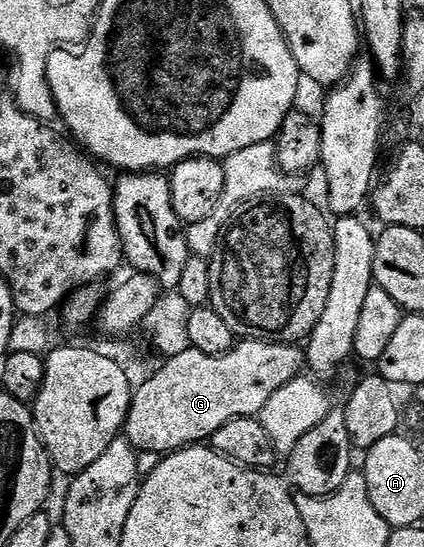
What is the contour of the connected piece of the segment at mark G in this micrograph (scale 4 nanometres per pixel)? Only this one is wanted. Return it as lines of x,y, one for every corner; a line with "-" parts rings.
247,339
238,342
225,355
208,355
190,349
164,360
161,368
154,370
143,385
133,392
133,400
129,406
129,416
125,418
124,438
138,451
156,457
164,457
174,451
182,451
185,447
204,444
212,440
215,429
227,425
227,421
235,421
239,417
260,416
263,405
271,401
271,397
283,385
298,378
306,366
304,350
291,343
262,343
259,339

